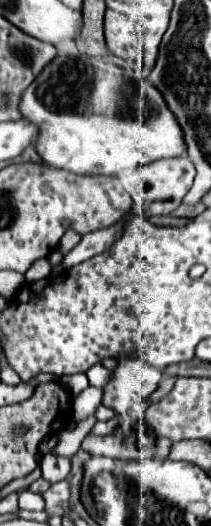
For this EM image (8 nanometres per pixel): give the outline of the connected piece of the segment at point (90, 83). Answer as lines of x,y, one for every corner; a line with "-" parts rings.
69,54
55,56
49,66
45,66
37,76
37,80
25,90
21,100
21,114
41,128
41,134
35,142
37,154
49,166
81,176
115,176
124,170
124,173
116,176
125,178
127,184
135,170
145,166
143,164
187,154
185,134
181,132
181,126
177,124
171,108
165,104
161,92
157,92
157,88
153,88
153,84
149,84
147,80
125,78
113,64
109,66
107,62
99,62
97,58

